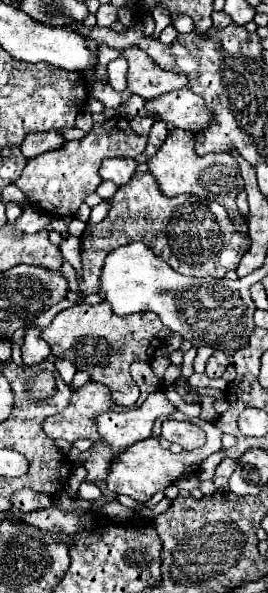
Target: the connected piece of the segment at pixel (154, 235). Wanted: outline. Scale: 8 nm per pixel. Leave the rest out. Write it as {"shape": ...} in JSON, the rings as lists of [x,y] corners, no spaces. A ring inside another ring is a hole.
{"shape":[[[135,173],[133,179],[121,185],[111,199],[109,215],[93,225],[87,223],[81,235],[81,283],[79,291],[91,295],[99,291],[101,267],[113,249],[131,241],[145,243],[155,255],[159,255],[177,273],[191,277],[223,277],[229,269],[235,269],[249,249],[249,237],[235,231],[227,211],[219,203],[209,203],[193,195],[165,197],[151,173]]]}

